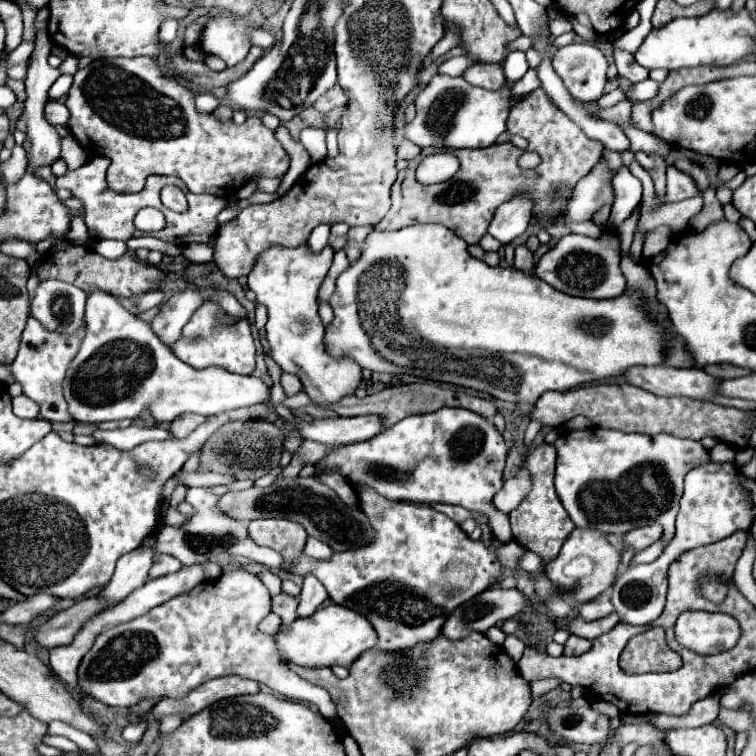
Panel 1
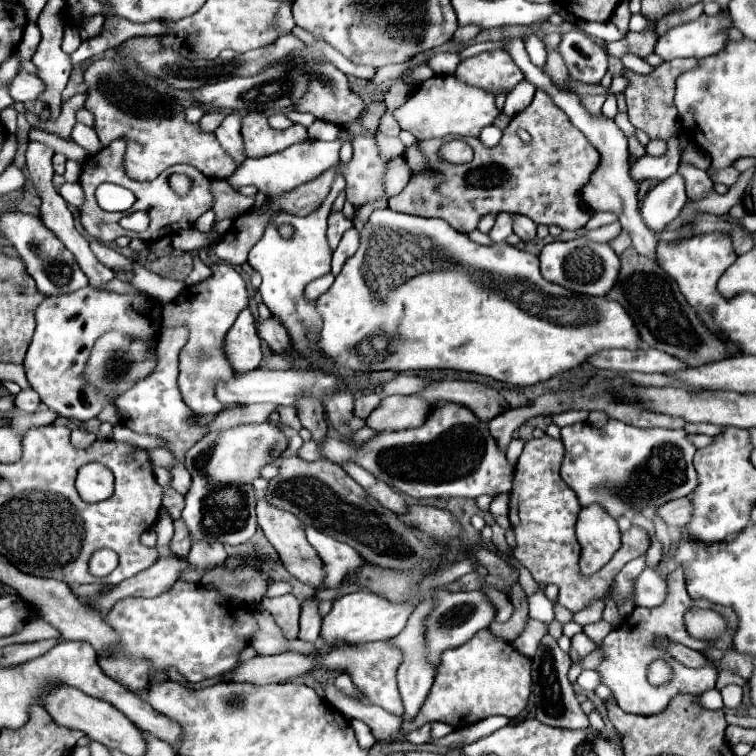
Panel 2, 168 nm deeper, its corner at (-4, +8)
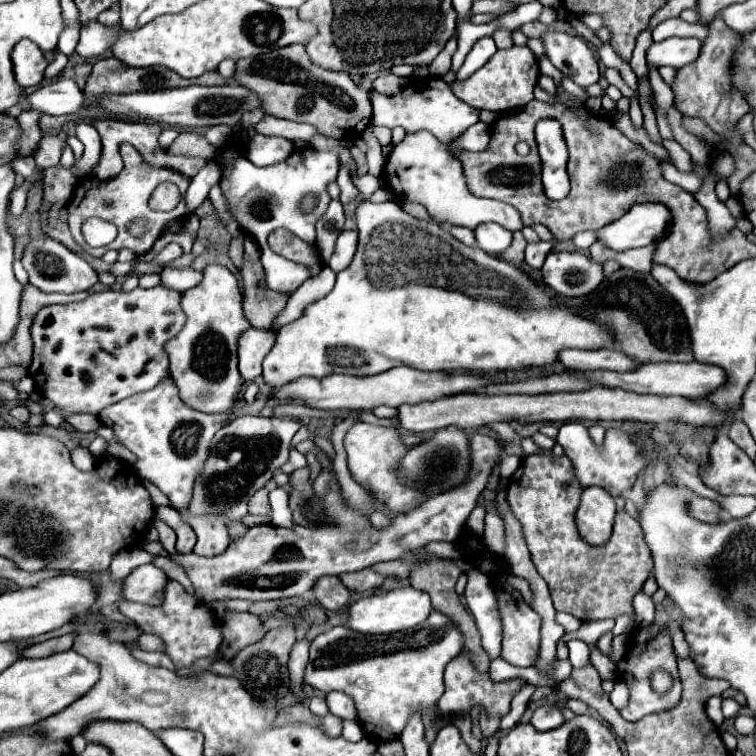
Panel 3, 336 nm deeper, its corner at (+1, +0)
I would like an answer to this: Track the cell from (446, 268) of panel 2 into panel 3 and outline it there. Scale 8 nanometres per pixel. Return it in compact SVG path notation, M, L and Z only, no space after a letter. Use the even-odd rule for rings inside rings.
M361 202L357 208L357 232L359 232L359 242L357 242L357 252L353 262L337 274L335 288L321 300L313 302L299 320L285 324L277 332L275 346L263 360L263 378L265 382L275 390L295 378L301 376L313 376L313 378L323 378L329 374L353 374L353 376L373 376L387 372L397 366L409 366L425 372L435 372L435 370L445 370L445 372L455 372L455 370L467 370L467 372L519 372L525 368L539 368L539 366L549 366L557 362L557 352L565 348L579 348L579 350L597 350L597 348L611 348L613 346L613 332L609 328L601 328L601 324L593 324L593 320L581 320L571 308L565 308L561 304L561 296L553 292L553 288L545 286L543 282L537 284L537 280L529 280L521 268L513 268L507 260L501 260L497 256L491 256L483 252L477 246L465 246L459 240L455 240L449 230L441 228L437 222L423 222L407 212L401 210L397 202L383 202L383 204L373 204L373 202Z

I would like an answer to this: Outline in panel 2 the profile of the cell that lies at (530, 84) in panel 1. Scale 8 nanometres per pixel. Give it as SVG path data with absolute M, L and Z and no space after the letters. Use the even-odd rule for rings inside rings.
M524 80L522 84L518 84L508 96L506 96L506 104L504 104L504 114L508 114L508 116L514 116L514 114L518 114L518 112L522 112L526 106L530 106L530 102L532 102L532 98L534 98L534 92L536 92L536 88L528 82L528 80Z

